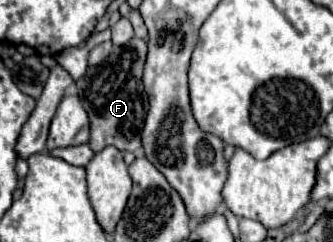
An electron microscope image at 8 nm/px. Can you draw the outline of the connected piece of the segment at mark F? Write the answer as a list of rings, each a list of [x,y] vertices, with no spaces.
[[[132,38],[126,46],[122,46],[114,56],[108,56],[100,64],[98,74],[88,74],[76,82],[78,96],[82,100],[84,110],[90,116],[90,148],[100,152],[106,146],[116,146],[118,150],[138,150],[140,134],[144,128],[148,96],[142,84],[142,70],[146,60],[146,42],[142,38]]]

